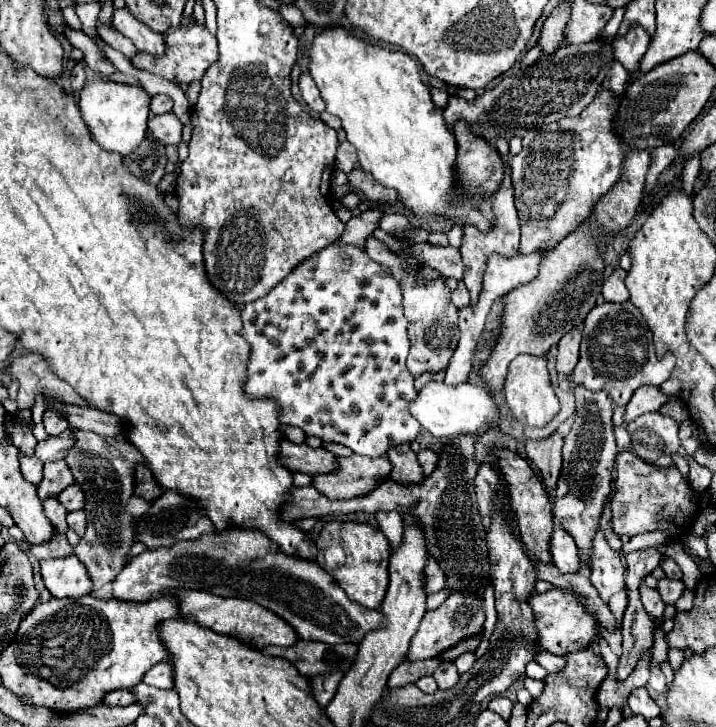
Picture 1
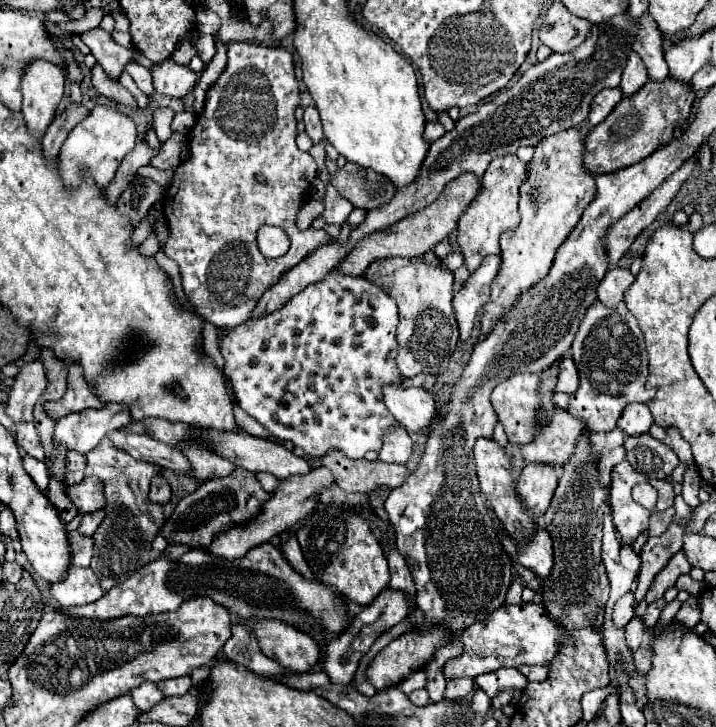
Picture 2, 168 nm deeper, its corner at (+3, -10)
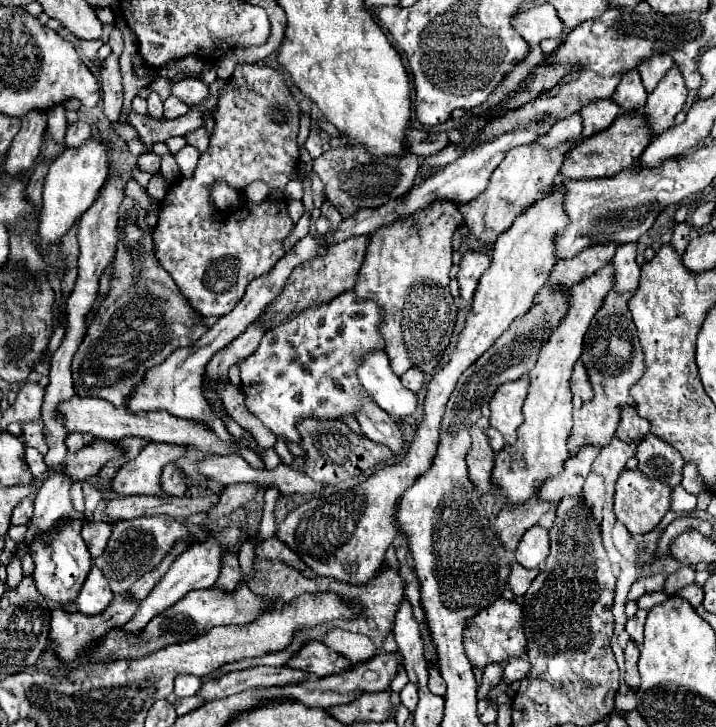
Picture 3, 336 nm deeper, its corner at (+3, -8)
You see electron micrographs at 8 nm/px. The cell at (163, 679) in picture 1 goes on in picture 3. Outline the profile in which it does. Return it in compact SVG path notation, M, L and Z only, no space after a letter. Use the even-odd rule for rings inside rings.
M178 678L178 682L174 682L174 694L178 698L186 698L186 696L194 696L198 694L202 688L202 678Z

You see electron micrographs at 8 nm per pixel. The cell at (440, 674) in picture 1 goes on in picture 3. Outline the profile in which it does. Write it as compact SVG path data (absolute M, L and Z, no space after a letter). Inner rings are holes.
M434 668L430 670L430 682L428 682L428 688L430 688L430 692L434 692L434 694L440 694L440 696L446 694L446 682L442 680L440 672L436 672Z

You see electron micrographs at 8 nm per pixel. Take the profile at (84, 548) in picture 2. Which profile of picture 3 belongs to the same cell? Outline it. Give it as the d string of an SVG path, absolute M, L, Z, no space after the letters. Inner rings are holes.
M88 522L82 526L80 534L82 534L92 558L98 558L106 550L106 544L112 536L112 524L110 522Z

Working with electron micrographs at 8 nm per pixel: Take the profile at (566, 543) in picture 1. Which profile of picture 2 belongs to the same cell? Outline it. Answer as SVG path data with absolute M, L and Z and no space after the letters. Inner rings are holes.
M538 528L534 540L528 546L518 548L518 552L520 552L518 560L526 568L532 568L532 572L536 572L542 578L550 576L554 566L554 550L552 550L552 540L544 528Z

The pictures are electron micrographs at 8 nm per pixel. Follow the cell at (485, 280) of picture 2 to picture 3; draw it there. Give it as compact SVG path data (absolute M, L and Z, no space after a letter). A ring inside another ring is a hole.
M464 252L462 262L460 262L460 272L458 272L458 284L460 284L460 296L466 302L472 302L474 290L478 286L480 276L486 272L486 268L490 266L490 256L482 254L482 252Z

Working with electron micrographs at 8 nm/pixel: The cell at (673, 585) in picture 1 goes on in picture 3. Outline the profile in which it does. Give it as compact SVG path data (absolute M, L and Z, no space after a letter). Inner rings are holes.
M638 610L634 618L630 618L626 622L626 632L630 634L630 640L636 642L638 646L642 644L642 638L644 638L644 620L646 620L646 610Z

